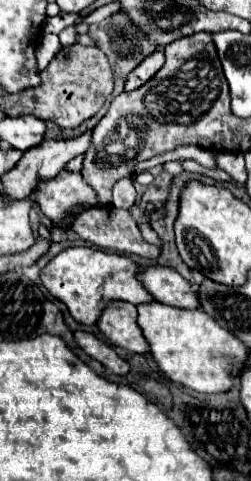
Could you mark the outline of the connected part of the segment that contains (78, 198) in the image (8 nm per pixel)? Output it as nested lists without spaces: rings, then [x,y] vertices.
[[[62,170],[56,178],[40,182],[38,190],[34,190],[32,196],[42,214],[64,230],[72,228],[74,216],[98,206],[96,192],[84,182],[80,172]]]

